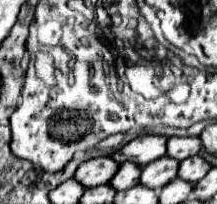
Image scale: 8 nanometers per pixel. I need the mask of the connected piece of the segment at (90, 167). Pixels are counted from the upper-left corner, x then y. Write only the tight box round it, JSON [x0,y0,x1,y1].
[75,157,119,187]

